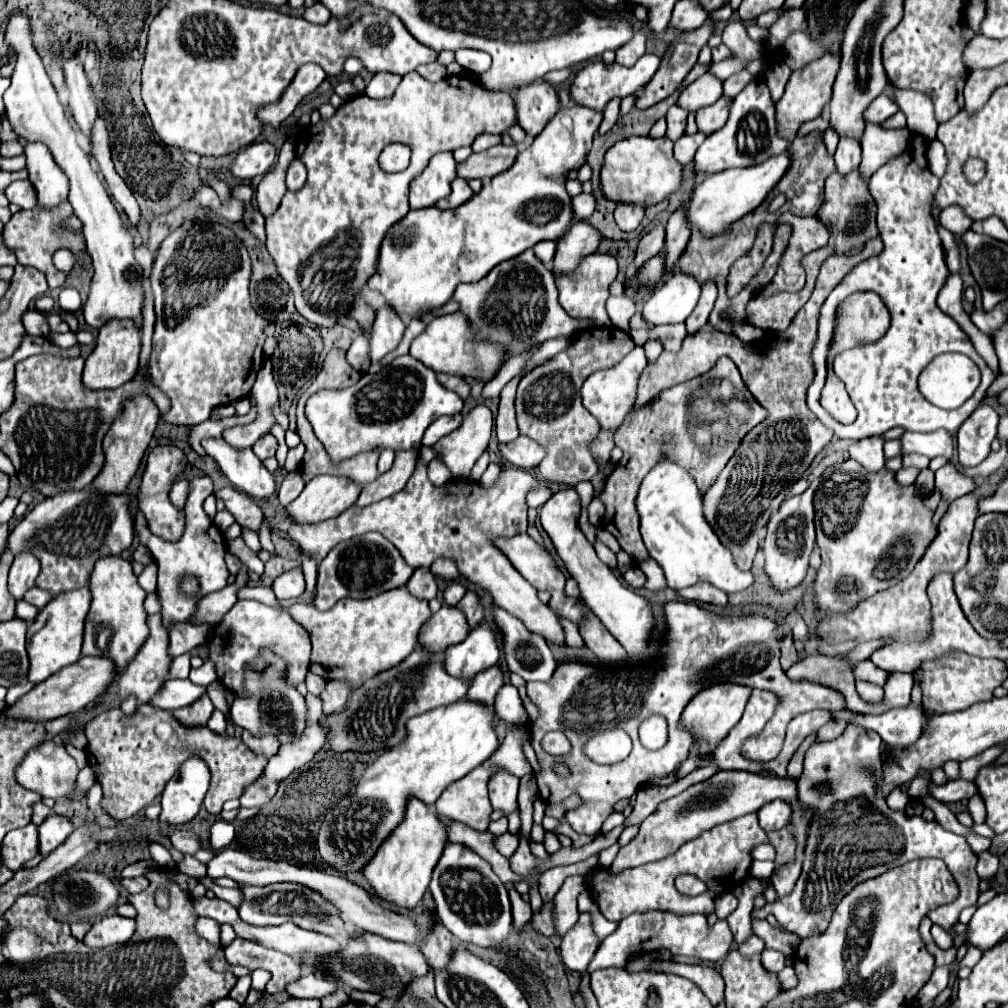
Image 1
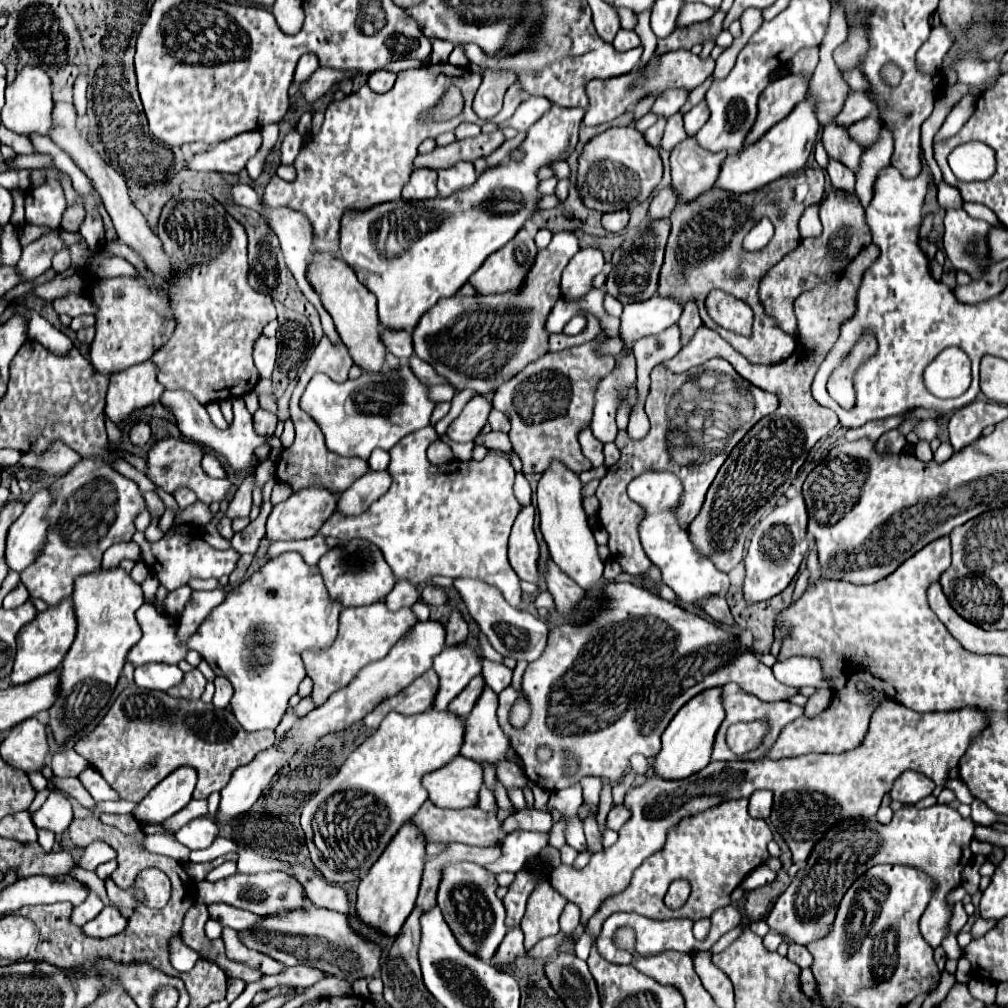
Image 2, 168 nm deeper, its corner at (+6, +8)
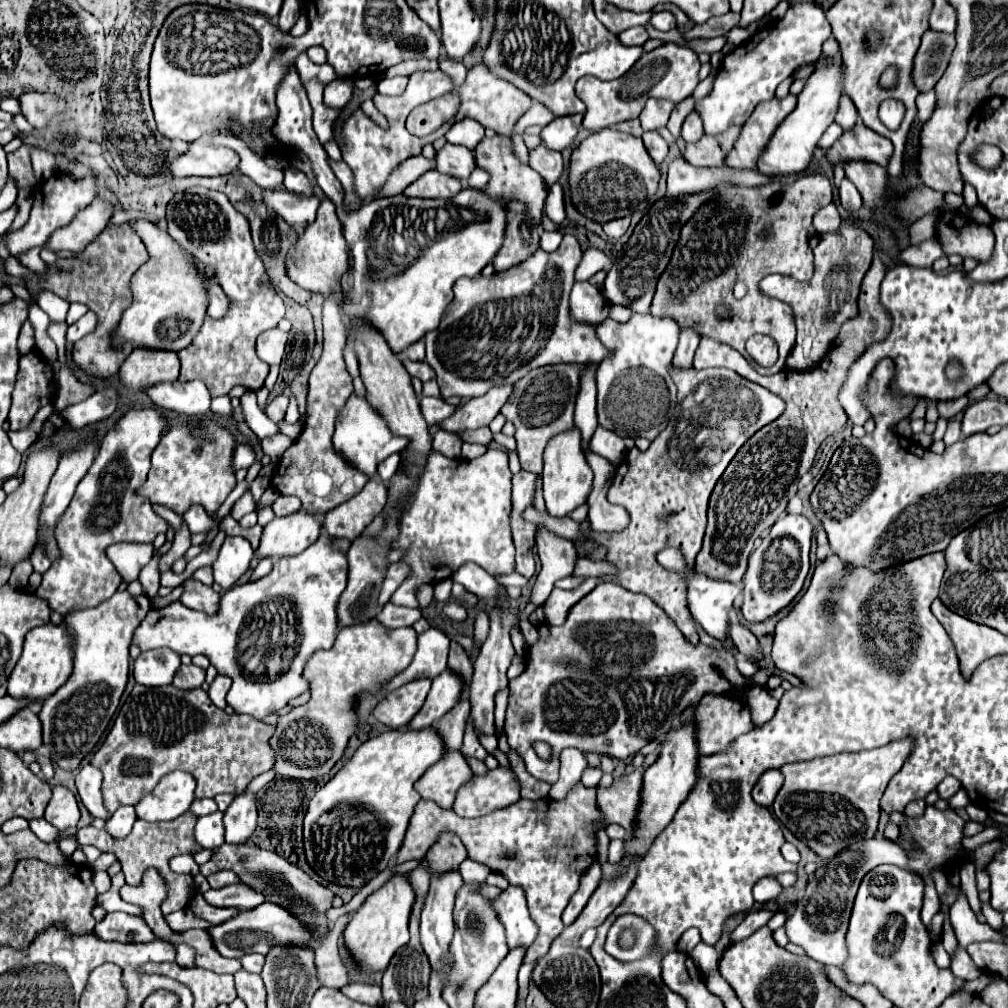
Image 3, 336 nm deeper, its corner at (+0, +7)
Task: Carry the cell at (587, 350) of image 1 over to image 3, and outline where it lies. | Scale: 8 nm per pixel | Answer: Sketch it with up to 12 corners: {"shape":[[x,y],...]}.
{"shape":[[592,363],[532,369],[502,407],[524,471],[574,421]]}

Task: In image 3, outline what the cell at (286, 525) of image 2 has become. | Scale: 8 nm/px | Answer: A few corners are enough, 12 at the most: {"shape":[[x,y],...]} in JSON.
{"shape":[[314,513],[276,517],[264,527],[258,555],[296,555],[322,533]]}

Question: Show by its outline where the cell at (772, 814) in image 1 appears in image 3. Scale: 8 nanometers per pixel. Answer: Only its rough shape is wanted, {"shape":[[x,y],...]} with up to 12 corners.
{"shape":[[770,769],[756,783],[752,797],[770,807],[782,785],[778,769]]}

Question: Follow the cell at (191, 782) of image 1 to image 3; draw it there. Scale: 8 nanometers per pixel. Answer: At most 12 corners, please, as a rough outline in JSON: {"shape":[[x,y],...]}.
{"shape":[[172,771],[136,803],[138,819],[158,823],[186,813],[196,779]]}

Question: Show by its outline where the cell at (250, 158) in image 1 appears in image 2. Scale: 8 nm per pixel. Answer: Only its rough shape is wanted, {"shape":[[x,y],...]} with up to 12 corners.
{"shape":[[258,130],[210,146],[186,168],[238,174],[258,152]]}

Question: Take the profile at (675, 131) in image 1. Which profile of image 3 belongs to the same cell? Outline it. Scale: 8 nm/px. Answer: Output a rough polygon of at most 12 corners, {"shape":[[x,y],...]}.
{"shape":[[658,131],[642,135],[654,163],[660,165],[668,153],[668,143]]}

